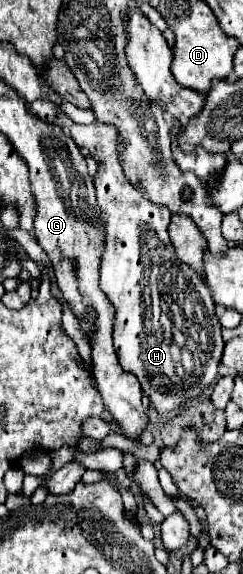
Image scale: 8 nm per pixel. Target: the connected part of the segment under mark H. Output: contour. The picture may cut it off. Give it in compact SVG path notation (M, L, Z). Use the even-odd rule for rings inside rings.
M38 98L36 102L28 104L28 110L36 118L42 118L42 122L66 128L70 138L74 138L74 142L82 150L86 150L100 166L100 172L96 172L94 176L96 198L102 210L100 216L106 220L106 252L100 264L100 288L116 308L114 348L122 368L138 376L144 394L150 398L160 414L180 410L190 398L206 396L218 376L218 364L224 348L222 326L214 312L216 304L210 296L208 286L194 270L190 270L190 266L178 262L178 256L174 254L174 246L168 238L168 224L172 216L170 210L166 210L166 206L152 204L146 194L142 194L140 188L136 188L126 178L118 156L118 130L114 130L114 126L102 122L94 122L88 126L76 124L70 116L66 116L64 110L58 110L58 106L50 106L46 98Z

